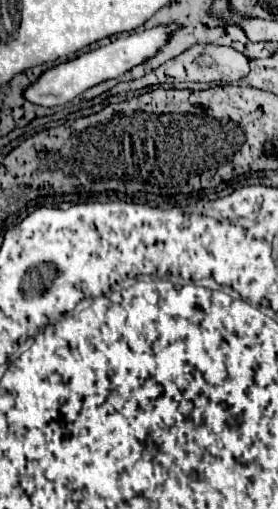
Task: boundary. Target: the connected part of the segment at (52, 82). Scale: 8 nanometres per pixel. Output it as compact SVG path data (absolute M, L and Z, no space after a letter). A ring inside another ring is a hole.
M175 25L153 27L153 29L143 31L143 33L133 33L133 35L127 35L127 37L119 37L111 45L81 53L79 57L75 57L71 61L65 61L65 63L59 63L59 65L47 69L45 73L41 73L41 77L23 91L23 97L25 97L25 101L41 105L41 107L65 105L67 101L79 97L85 89L97 85L97 83L103 83L107 79L115 79L115 77L123 75L125 71L133 69L135 65L143 63L145 59L153 57L165 45L165 41L169 39L169 33L173 29L175 29Z

